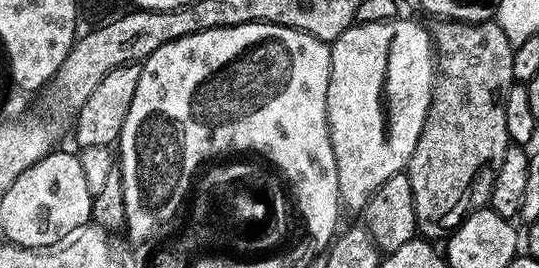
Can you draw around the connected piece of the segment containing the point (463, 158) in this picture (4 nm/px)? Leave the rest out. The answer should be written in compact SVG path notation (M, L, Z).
M494 19L485 21L484 24L462 24L456 20L439 20L436 28L430 29L433 41L433 52L437 57L437 75L435 77L435 95L433 97L433 107L429 113L430 119L435 120L435 128L439 131L439 136L430 136L424 134L420 136L417 146L413 150L411 160L405 169L405 175L409 178L411 189L413 190L413 202L415 203L416 221L431 224L434 220L439 220L442 216L447 216L459 203L463 200L463 195L467 192L467 187L475 180L475 175L486 166L487 163L498 162L503 159L509 151L509 141L507 139L507 131L505 130L505 94L509 94L512 84L516 83L513 78L513 54L515 49L509 42L509 38L505 38L505 30L501 30L501 26Z

